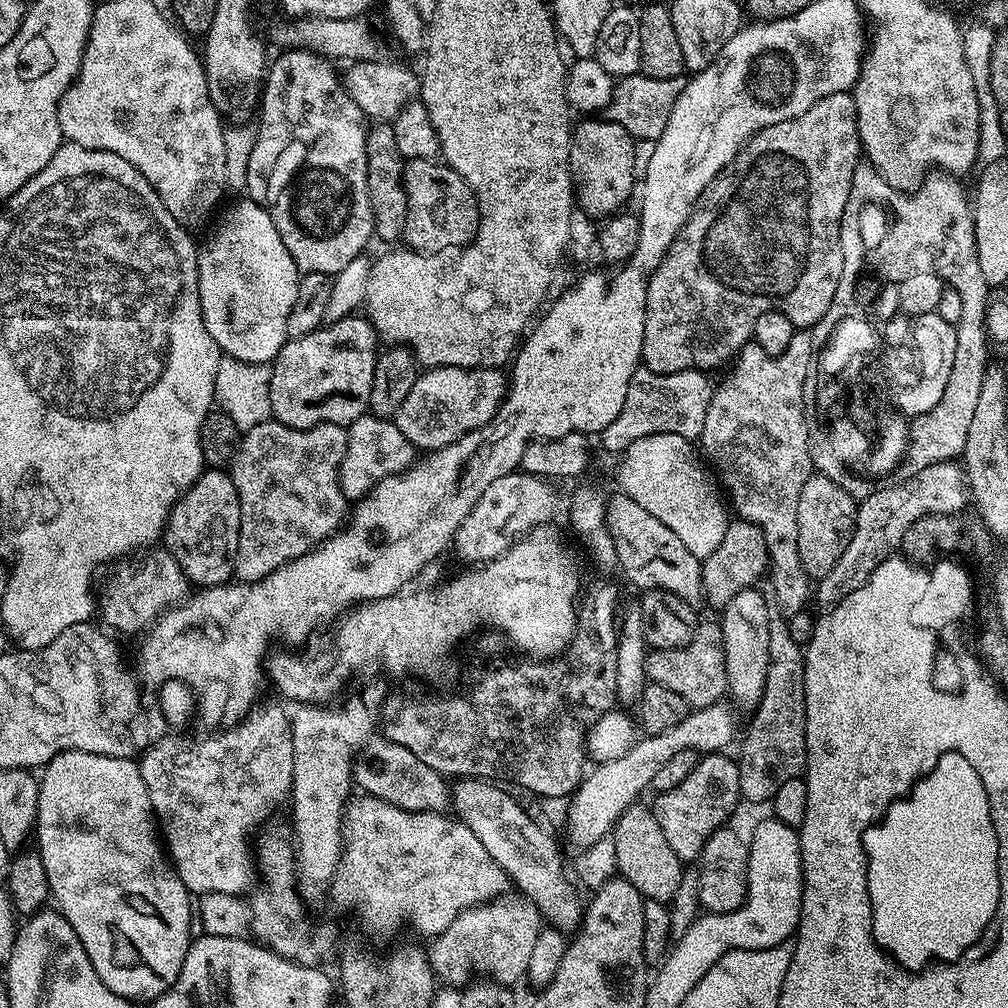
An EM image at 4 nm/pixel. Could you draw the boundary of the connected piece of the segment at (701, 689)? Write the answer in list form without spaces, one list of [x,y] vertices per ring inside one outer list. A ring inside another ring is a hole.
[[[712,620],[697,623],[696,633],[688,644],[680,648],[657,648],[649,651],[646,658],[646,674],[648,680],[658,686],[666,686],[666,690],[674,690],[674,694],[681,696],[693,709],[708,708],[711,704],[719,704],[725,699],[728,691],[726,678],[726,654],[724,653],[724,629]]]

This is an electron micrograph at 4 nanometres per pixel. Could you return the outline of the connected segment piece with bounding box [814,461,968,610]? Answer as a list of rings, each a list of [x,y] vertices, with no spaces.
[[[944,461],[942,463],[931,463],[930,466],[922,468],[918,473],[904,478],[900,483],[894,483],[890,487],[883,488],[863,497],[857,505],[855,516],[855,528],[851,534],[851,540],[843,551],[834,569],[826,578],[820,580],[814,588],[814,600],[821,605],[821,609],[827,610],[833,608],[846,594],[854,594],[868,580],[870,574],[882,561],[887,560],[893,552],[899,547],[900,542],[908,527],[916,520],[928,514],[951,515],[957,513],[968,502],[967,481],[963,469],[955,461]]]

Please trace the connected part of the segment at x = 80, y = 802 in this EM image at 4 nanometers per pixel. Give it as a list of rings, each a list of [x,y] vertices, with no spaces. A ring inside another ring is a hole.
[[[59,752],[49,764],[44,765],[42,775],[38,780],[40,797],[36,811],[38,836],[40,832],[38,851],[42,858],[42,866],[46,866],[48,891],[55,907],[66,918],[66,922],[70,922],[70,926],[74,926],[74,934],[78,934],[98,978],[102,978],[102,982],[106,982],[106,986],[110,986],[110,990],[114,990],[114,994],[137,1002],[147,1002],[156,999],[157,996],[163,996],[179,978],[182,962],[188,953],[190,937],[194,932],[194,900],[182,882],[182,878],[178,878],[171,859],[162,847],[162,840],[158,835],[158,821],[152,811],[146,782],[142,782],[139,763],[135,759],[110,758],[89,752]]]

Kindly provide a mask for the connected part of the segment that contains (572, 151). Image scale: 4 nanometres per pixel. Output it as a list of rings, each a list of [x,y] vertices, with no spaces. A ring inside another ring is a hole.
[[[584,118],[580,125],[573,127],[568,142],[568,169],[572,175],[572,191],[575,203],[588,216],[607,218],[615,216],[625,207],[632,196],[632,186],[637,183],[634,173],[634,150],[637,141],[614,121],[607,118]]]

